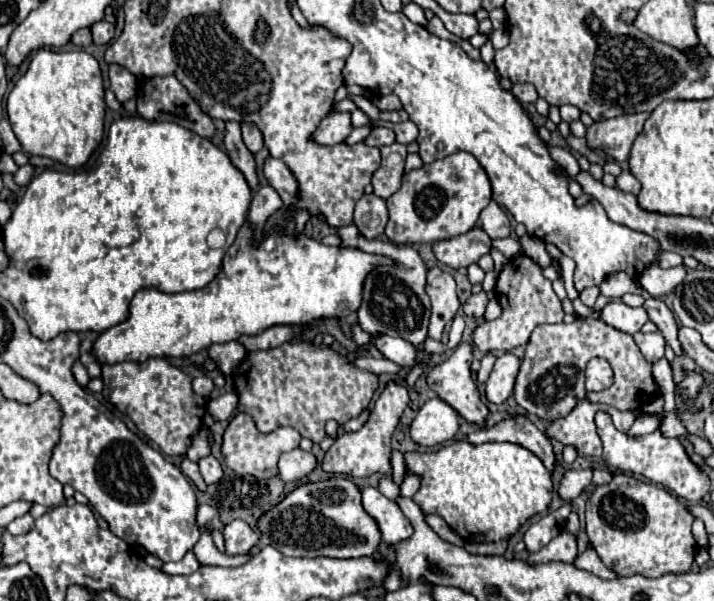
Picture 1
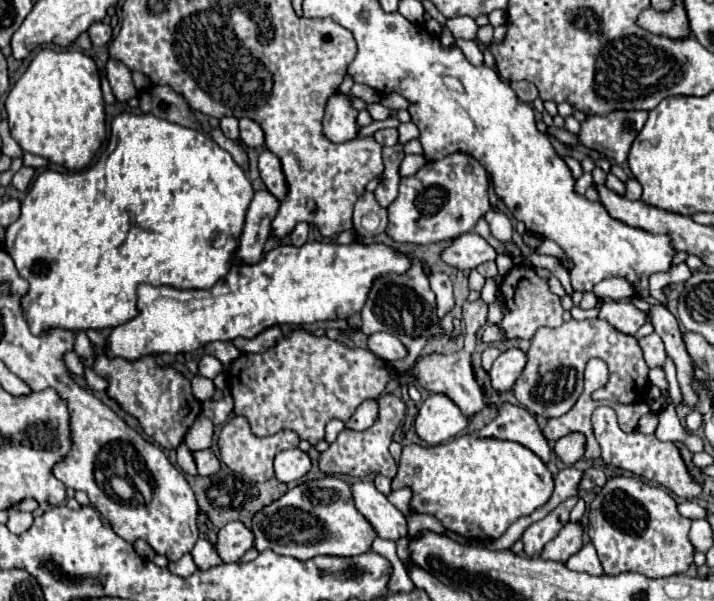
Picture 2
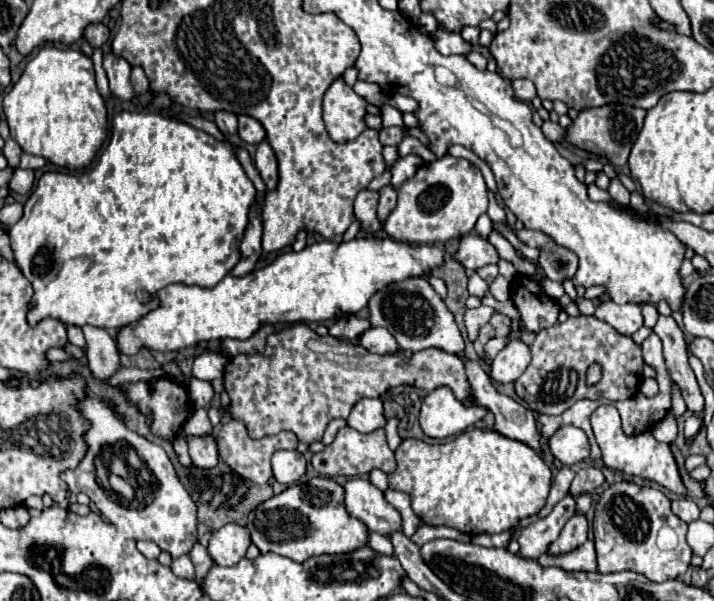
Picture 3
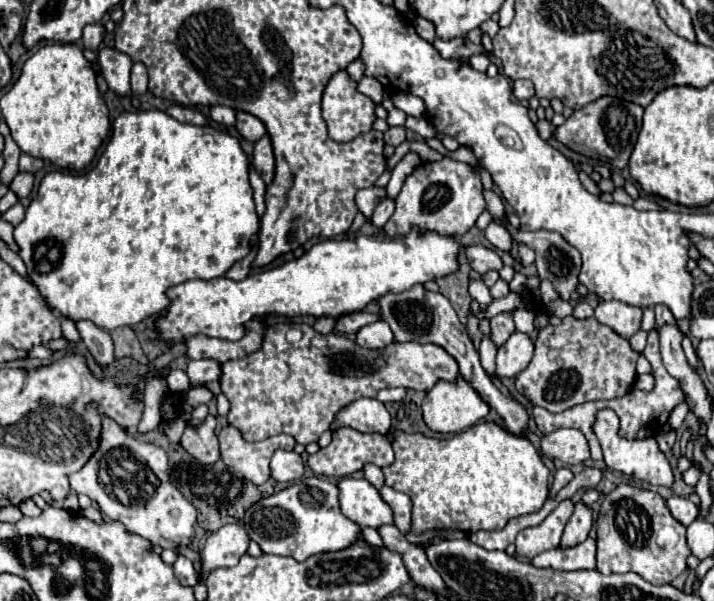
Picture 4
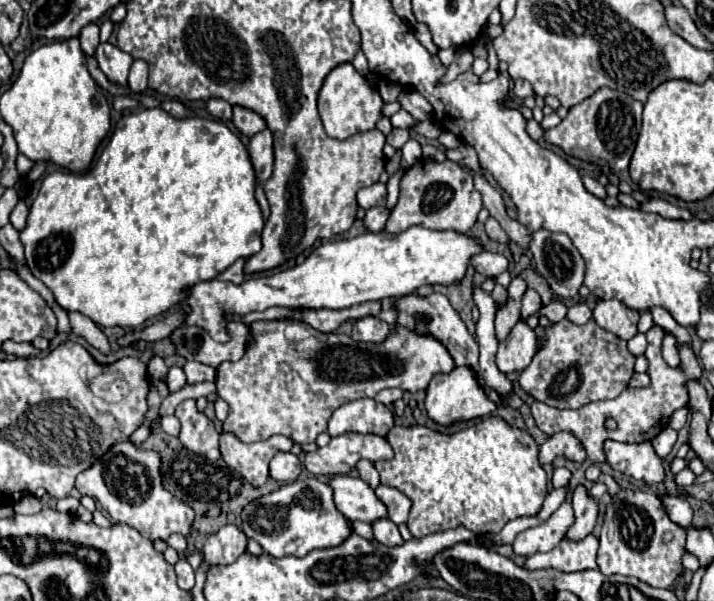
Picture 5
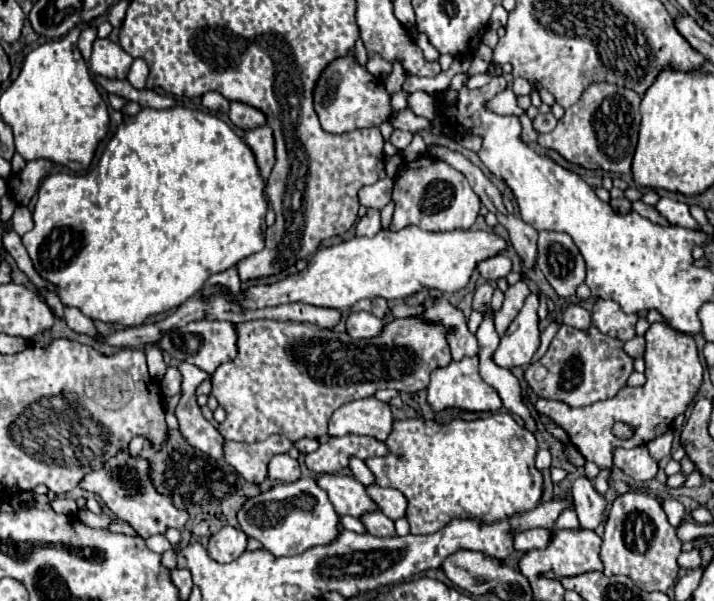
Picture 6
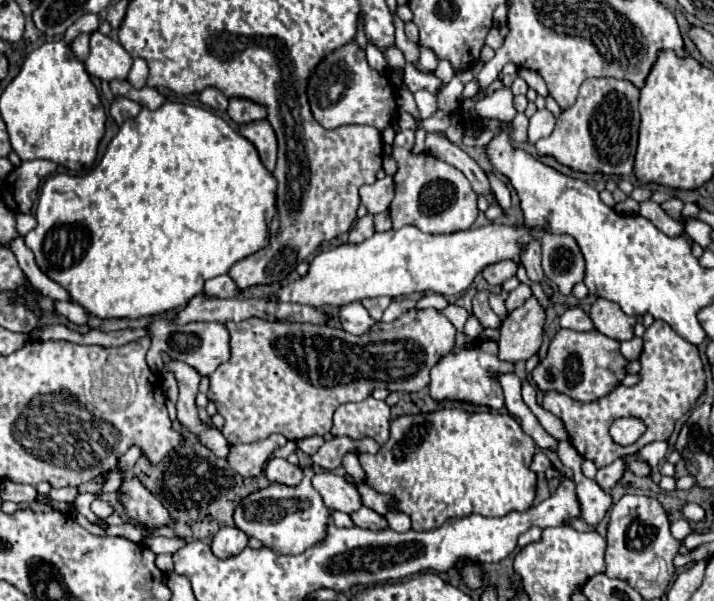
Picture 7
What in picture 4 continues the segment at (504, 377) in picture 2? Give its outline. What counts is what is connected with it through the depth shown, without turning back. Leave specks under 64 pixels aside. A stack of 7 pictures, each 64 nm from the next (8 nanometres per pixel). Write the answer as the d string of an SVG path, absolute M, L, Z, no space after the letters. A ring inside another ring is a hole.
M514 332L506 344L498 348L496 356L496 374L500 378L516 378L528 364L534 354L534 342L524 332Z

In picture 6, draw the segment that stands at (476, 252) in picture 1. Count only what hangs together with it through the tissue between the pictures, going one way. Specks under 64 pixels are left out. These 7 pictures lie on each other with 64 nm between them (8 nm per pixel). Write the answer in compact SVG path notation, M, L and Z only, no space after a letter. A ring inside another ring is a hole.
M494 256L478 264L478 272L488 282L498 282L500 278L506 278L512 272L512 262L506 256Z

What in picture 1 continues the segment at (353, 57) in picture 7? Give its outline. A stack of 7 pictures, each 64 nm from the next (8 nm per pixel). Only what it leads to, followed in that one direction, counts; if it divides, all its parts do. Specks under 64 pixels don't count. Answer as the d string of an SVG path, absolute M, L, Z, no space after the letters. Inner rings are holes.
M330 110L330 114L320 122L318 130L314 132L314 140L318 144L340 144L350 136L350 132L352 132L350 112Z

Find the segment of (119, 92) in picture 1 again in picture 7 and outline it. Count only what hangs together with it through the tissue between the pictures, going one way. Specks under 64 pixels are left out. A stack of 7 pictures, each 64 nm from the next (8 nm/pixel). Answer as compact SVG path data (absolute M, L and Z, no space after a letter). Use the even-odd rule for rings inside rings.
M96 30L90 34L90 56L84 66L88 74L106 82L126 80L132 66L132 58L118 42Z

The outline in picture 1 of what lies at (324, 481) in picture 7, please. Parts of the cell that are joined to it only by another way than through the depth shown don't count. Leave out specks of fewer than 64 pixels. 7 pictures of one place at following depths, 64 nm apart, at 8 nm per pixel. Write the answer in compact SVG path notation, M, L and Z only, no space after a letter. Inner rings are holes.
M362 486L360 494L362 494L362 508L378 524L378 530L380 530L384 542L398 544L398 542L412 536L414 528L406 520L406 516L402 514L402 510L400 510L400 506L396 502L388 500L374 486Z

